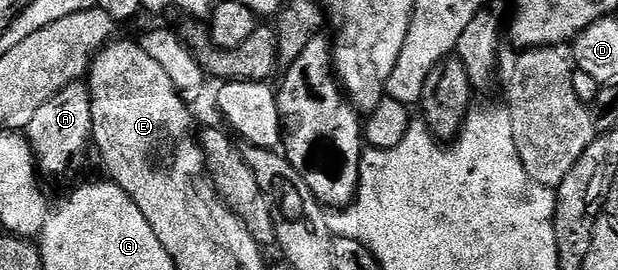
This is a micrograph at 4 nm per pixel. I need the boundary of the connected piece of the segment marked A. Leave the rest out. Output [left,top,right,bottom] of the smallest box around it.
[28,80,94,173]

